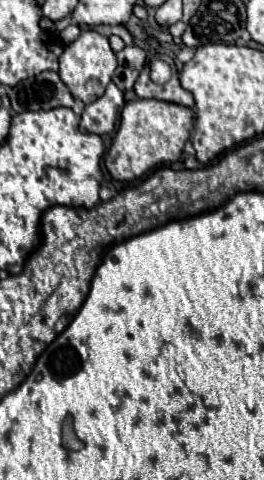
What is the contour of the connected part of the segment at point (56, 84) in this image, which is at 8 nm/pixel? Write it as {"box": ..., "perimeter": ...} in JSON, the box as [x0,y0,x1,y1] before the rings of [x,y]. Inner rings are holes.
{"box":[16,72,74,112],"perimeter":[[[42,72],[34,78],[20,82],[20,96],[16,96],[18,112],[22,110],[50,110],[56,106],[72,106],[74,100],[64,88],[64,82],[56,72]]]}

